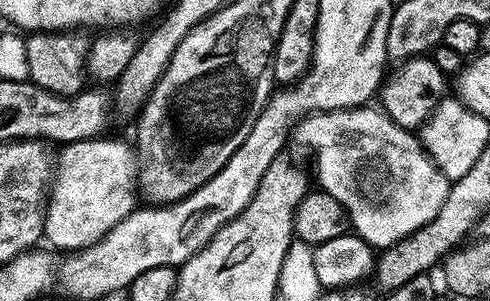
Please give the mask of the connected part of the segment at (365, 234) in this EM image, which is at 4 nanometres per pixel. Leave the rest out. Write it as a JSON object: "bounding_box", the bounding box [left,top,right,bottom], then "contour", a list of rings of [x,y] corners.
{"bounding_box":[293,106,449,250],"contour":[[[360,106],[358,108],[342,108],[336,112],[313,112],[309,116],[303,117],[293,129],[293,140],[299,148],[304,148],[307,152],[315,152],[315,172],[319,175],[318,187],[322,191],[328,192],[333,198],[337,198],[337,202],[341,202],[341,206],[347,212],[347,219],[350,227],[353,229],[354,235],[359,236],[372,249],[382,250],[390,248],[397,243],[403,236],[411,236],[421,226],[425,226],[435,217],[437,210],[441,210],[441,206],[447,197],[447,189],[449,181],[445,173],[438,168],[434,161],[428,156],[425,149],[420,144],[420,139],[414,131],[403,129],[397,126],[397,122],[393,122],[393,118],[389,118],[382,107]]]}

